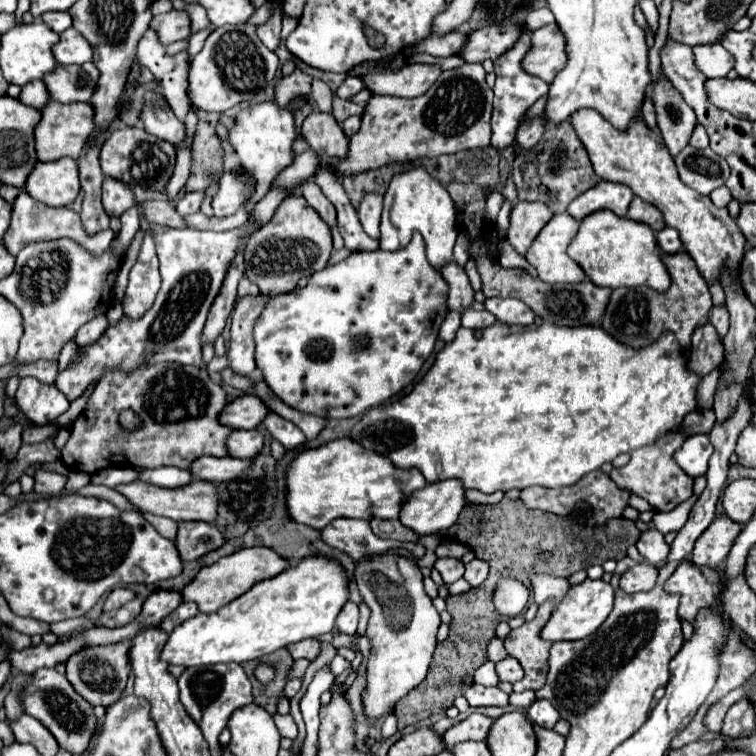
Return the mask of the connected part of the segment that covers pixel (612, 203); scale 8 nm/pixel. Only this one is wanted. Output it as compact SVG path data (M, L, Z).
M600 181L594 189L588 189L586 193L582 193L580 197L576 197L570 205L568 205L568 213L574 219L582 219L598 209L610 209L616 215L624 217L626 209L632 201L634 193L630 191L630 187L622 185L622 183L610 183L610 181Z

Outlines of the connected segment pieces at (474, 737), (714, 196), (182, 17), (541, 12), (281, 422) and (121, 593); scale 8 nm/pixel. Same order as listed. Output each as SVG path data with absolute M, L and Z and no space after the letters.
M472 713L464 721L456 723L454 727L450 727L442 735L444 747L448 751L452 751L456 743L462 743L462 741L482 741L488 735L490 725L492 725L492 719L490 717L486 717L482 713Z
M718 187L718 189L714 189L714 193L710 193L710 199L712 199L712 203L716 207L726 207L728 201L732 199L732 195L730 195L730 191L726 187Z
M172 9L170 13L152 17L150 29L156 31L158 41L162 45L170 45L174 41L182 41L182 39L190 37L190 19L186 13Z
M538 9L538 11L532 11L532 13L526 17L524 27L526 27L528 31L534 31L534 29L540 29L540 27L552 23L552 21L556 21L556 19L554 19L554 15L552 15L550 9Z
M270 413L270 417L266 417L264 427L266 427L268 433L270 433L276 441L280 441L286 449L296 449L296 447L300 447L300 445L306 441L304 433L302 433L296 425L292 425L290 421L278 417L276 413Z
M118 587L118 589L112 589L110 591L110 595L106 597L106 601L104 601L104 613L108 613L108 611L112 611L112 609L118 609L118 607L122 607L126 601L130 601L130 599L134 599L136 597L136 593L134 591L130 591L130 589L126 589L126 587Z

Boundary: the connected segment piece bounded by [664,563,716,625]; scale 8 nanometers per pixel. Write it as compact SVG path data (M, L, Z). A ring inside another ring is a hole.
M682 563L672 573L672 577L664 583L664 591L672 593L672 595L674 593L680 595L678 617L692 625L696 621L696 615L702 609L716 605L712 583L706 581L704 573L700 569L696 569L694 563Z

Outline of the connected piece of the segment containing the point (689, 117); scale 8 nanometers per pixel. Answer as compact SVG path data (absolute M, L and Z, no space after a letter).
M660 73L660 79L654 83L650 97L660 119L658 127L662 131L664 143L672 157L676 157L692 137L696 127L696 113L664 73Z

